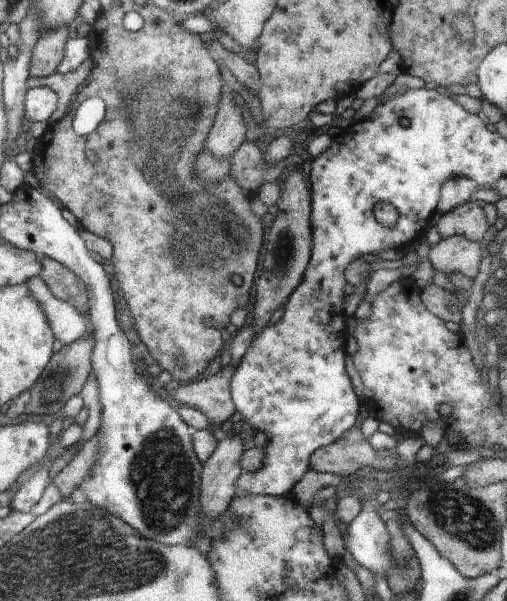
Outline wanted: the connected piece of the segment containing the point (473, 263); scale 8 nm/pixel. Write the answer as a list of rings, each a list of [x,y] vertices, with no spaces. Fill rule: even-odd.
[[[460,235],[443,238],[433,245],[429,251],[429,259],[436,271],[444,271],[447,275],[460,273],[475,278],[482,257],[476,242]]]

